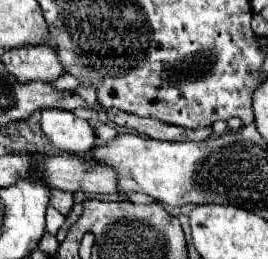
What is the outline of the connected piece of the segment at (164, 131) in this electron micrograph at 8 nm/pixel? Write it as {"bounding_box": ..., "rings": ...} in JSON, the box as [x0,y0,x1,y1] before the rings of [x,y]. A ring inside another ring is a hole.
{"bounding_box":[107,109,189,141],"rings":[[[109,109],[107,115],[115,125],[129,129],[129,131],[135,131],[135,133],[145,135],[145,137],[157,139],[157,141],[187,141],[189,139],[187,129],[163,123],[159,119],[143,119],[143,117],[137,117],[133,113],[123,113],[119,109]]]}

